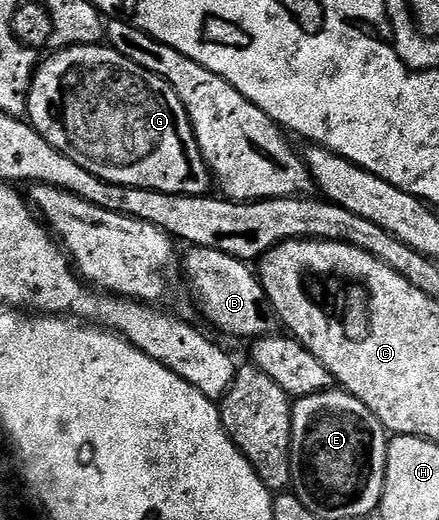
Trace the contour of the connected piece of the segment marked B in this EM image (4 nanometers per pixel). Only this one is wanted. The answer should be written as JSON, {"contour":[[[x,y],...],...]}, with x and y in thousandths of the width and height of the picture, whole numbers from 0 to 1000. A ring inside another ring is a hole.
{"contour":[[[435,475],[419,496],[419,527],[467,608],[510,642],[581,654],[640,633],[638,602],[601,560],[585,521],[563,504],[487,477]]]}

